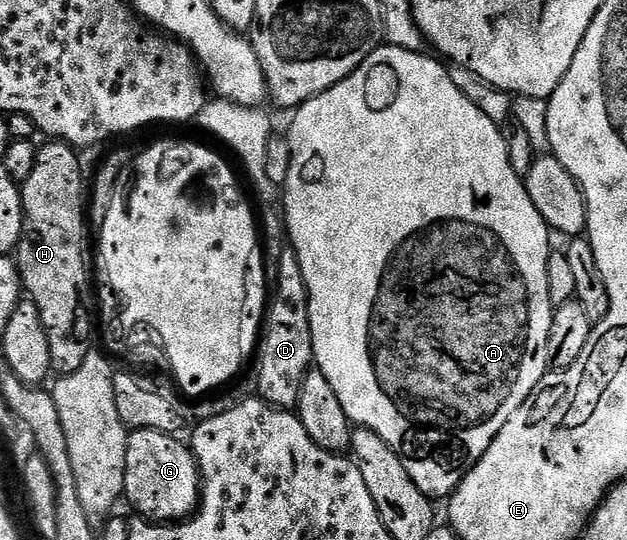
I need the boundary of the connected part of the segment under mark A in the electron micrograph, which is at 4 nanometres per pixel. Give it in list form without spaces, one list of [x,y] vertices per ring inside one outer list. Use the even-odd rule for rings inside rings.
[[[390,45],[376,47],[375,52],[349,77],[345,77],[325,93],[313,97],[308,103],[303,103],[294,112],[294,115],[295,120],[291,123],[291,135],[289,134],[291,145],[289,177],[281,184],[281,199],[283,195],[281,214],[285,220],[286,238],[289,240],[290,250],[295,251],[297,261],[301,261],[301,273],[305,273],[305,285],[309,289],[309,297],[311,298],[309,301],[309,329],[313,337],[314,366],[323,374],[325,381],[329,381],[329,385],[333,385],[333,393],[337,393],[337,401],[341,401],[341,409],[345,409],[352,424],[355,427],[364,427],[377,433],[377,437],[381,437],[381,441],[385,441],[385,445],[394,449],[397,457],[401,457],[401,461],[405,465],[405,473],[409,473],[409,477],[413,477],[413,485],[417,485],[417,489],[421,489],[421,493],[425,493],[435,501],[443,498],[446,500],[455,494],[459,482],[470,473],[471,469],[477,465],[479,458],[487,452],[489,445],[497,437],[497,433],[501,433],[505,421],[509,421],[509,417],[513,417],[513,413],[517,413],[517,409],[521,409],[521,405],[528,402],[534,395],[536,385],[541,382],[549,370],[547,346],[549,345],[551,322],[555,313],[549,297],[549,269],[547,266],[553,250],[553,244],[551,244],[553,232],[541,217],[541,213],[537,213],[537,205],[533,205],[533,197],[529,197],[524,176],[518,175],[513,169],[509,139],[506,134],[503,136],[499,132],[502,131],[500,124],[489,121],[489,117],[485,117],[485,113],[481,113],[481,109],[477,109],[477,105],[473,105],[473,101],[469,101],[469,97],[465,97],[461,93],[461,89],[457,89],[457,85],[453,85],[450,70],[446,66],[443,68],[441,64],[434,63],[427,56],[427,53],[406,51]]]

